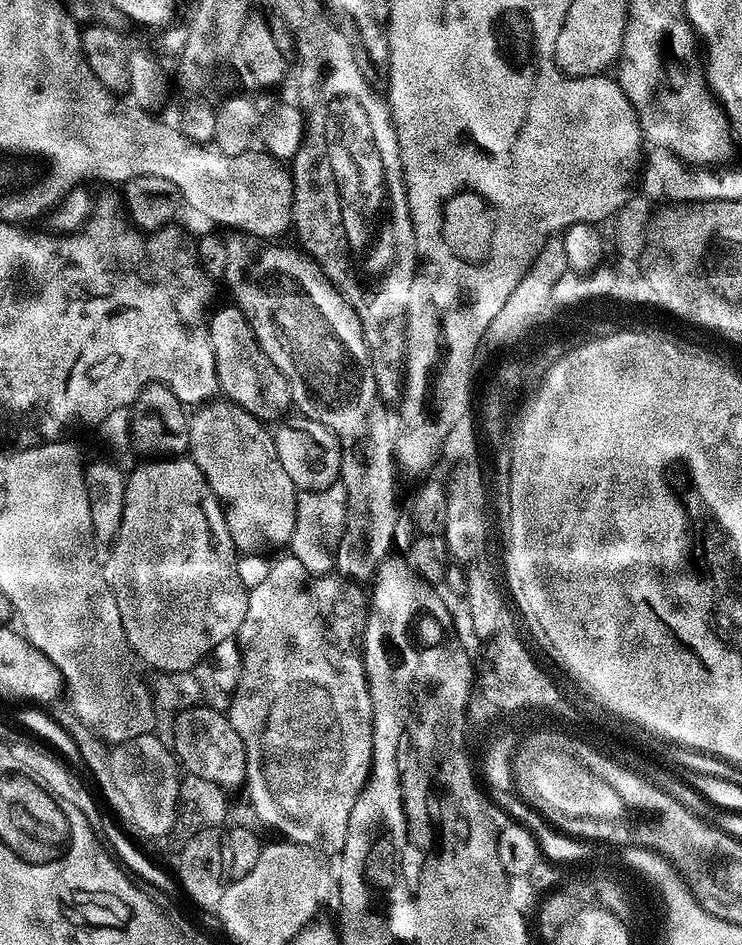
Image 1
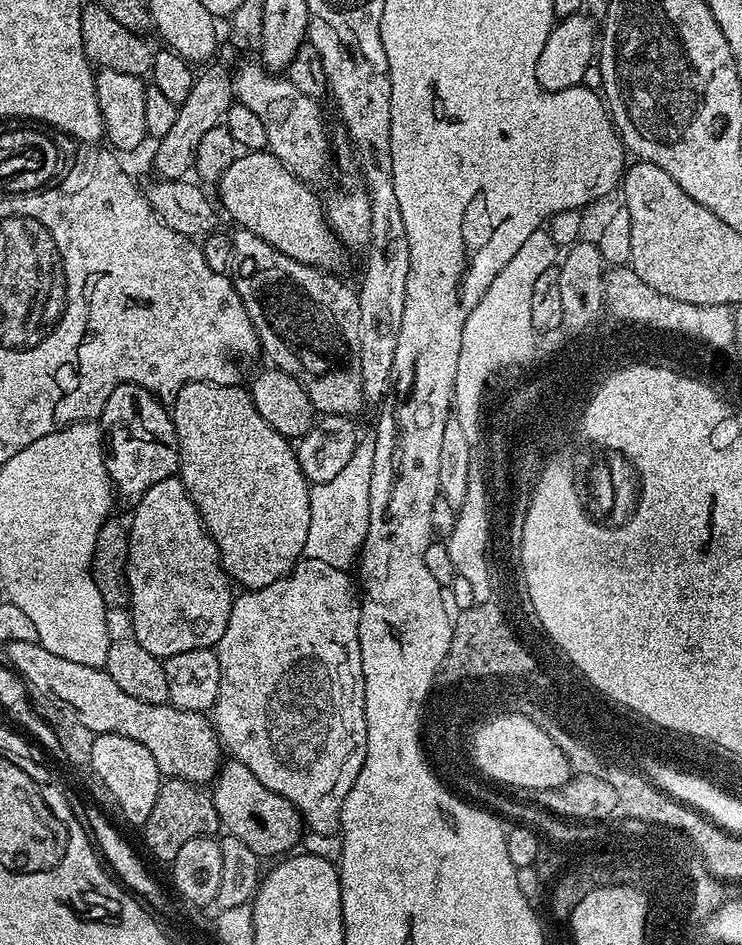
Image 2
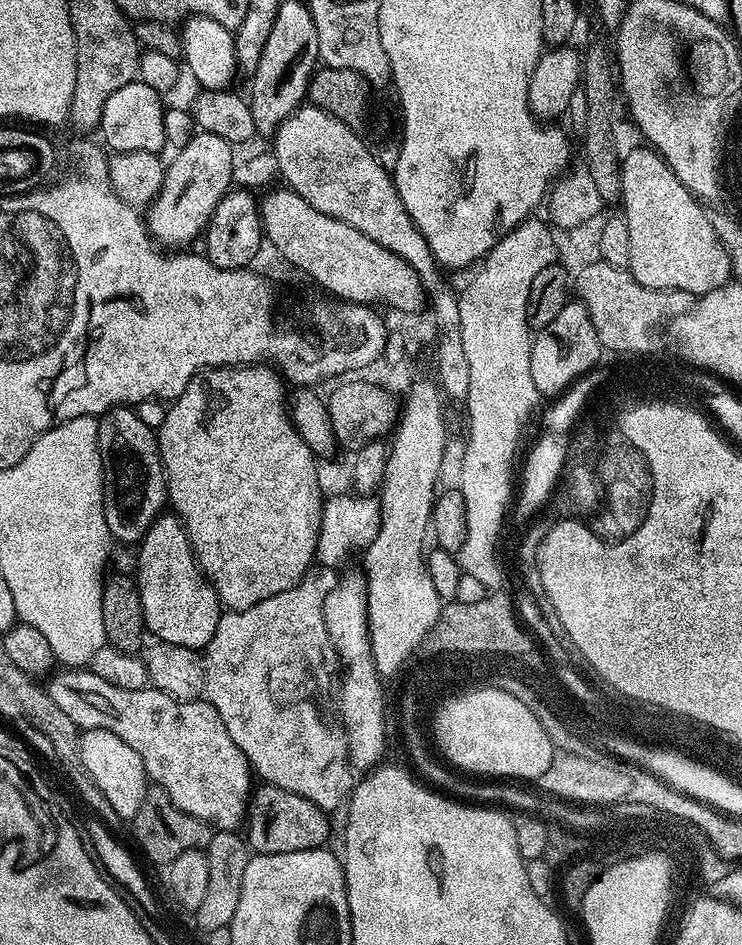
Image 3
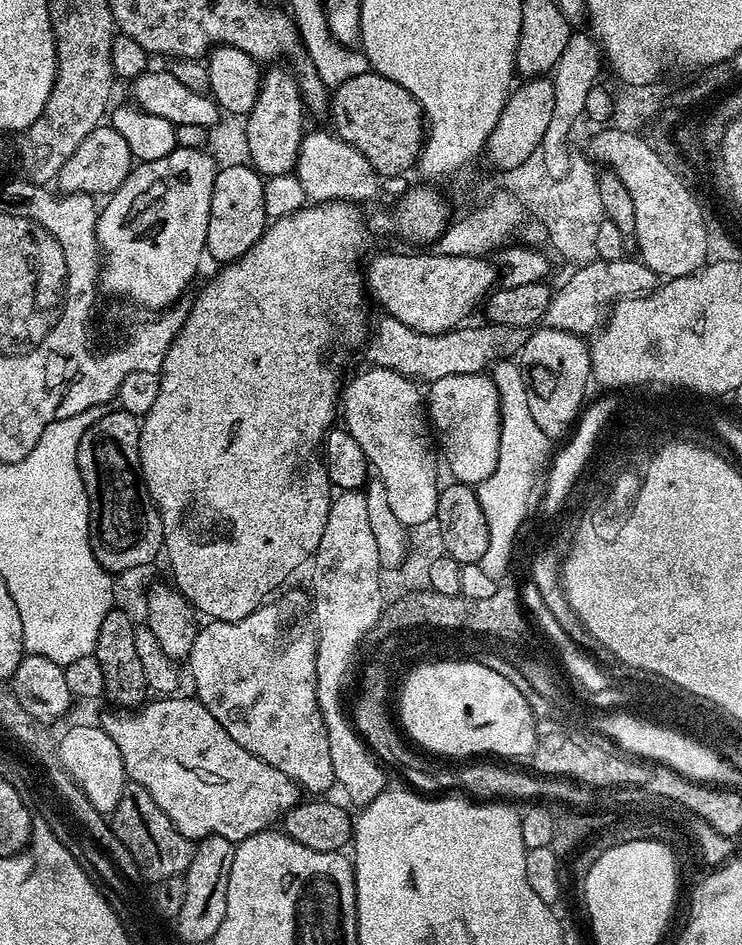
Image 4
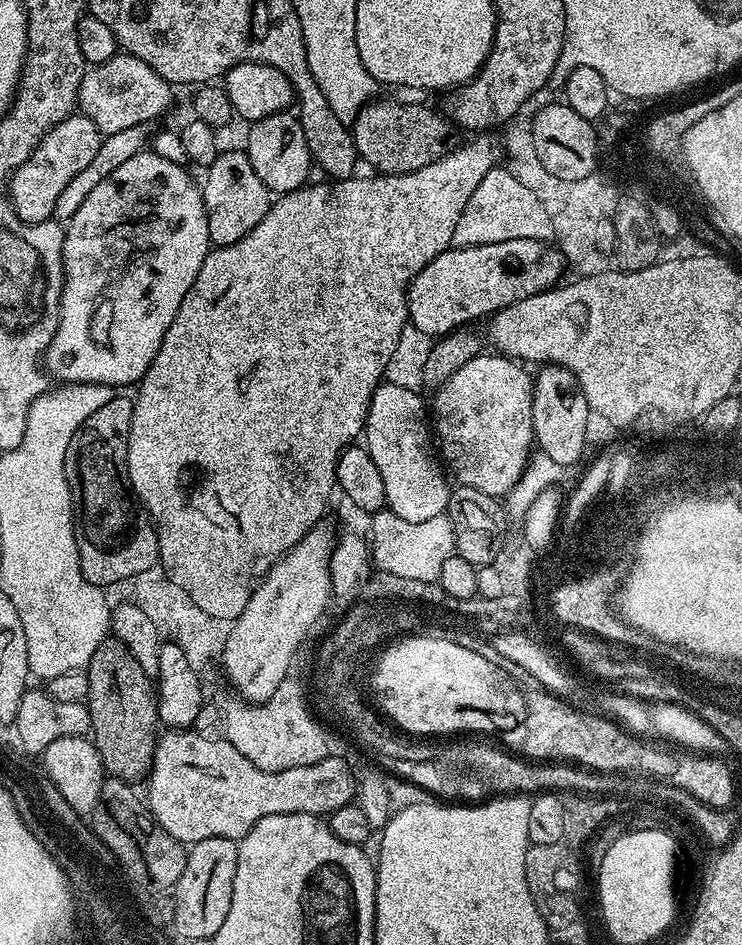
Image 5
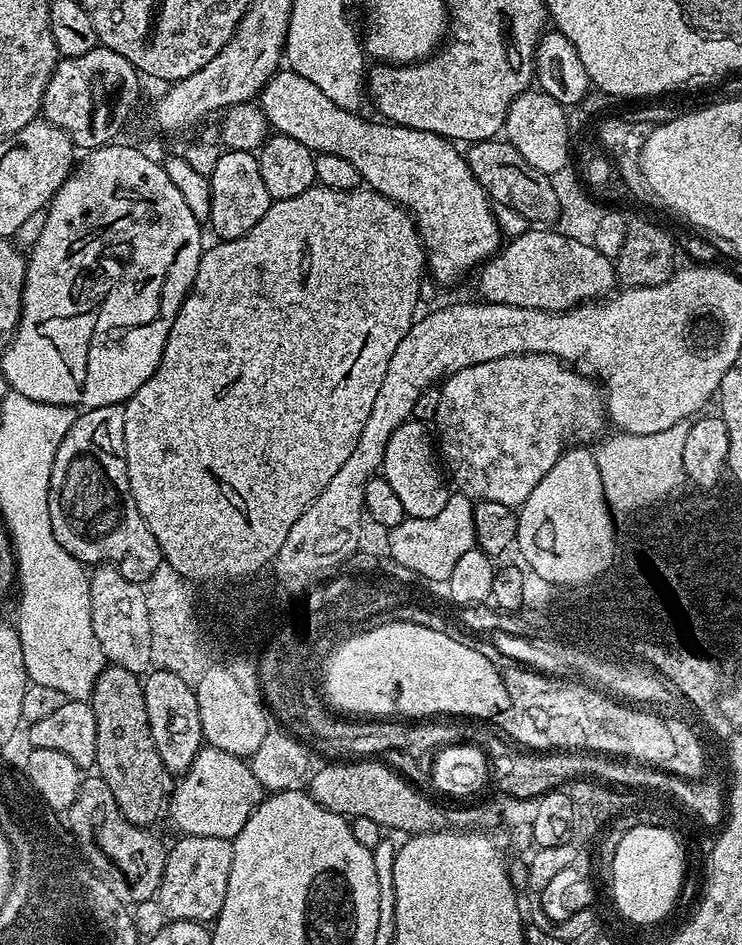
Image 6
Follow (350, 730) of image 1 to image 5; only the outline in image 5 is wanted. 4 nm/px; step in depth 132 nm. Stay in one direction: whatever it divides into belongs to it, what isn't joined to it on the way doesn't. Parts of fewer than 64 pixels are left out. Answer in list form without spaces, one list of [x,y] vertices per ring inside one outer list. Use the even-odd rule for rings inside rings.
[[[285,678],[278,690],[261,704],[232,698],[224,708],[223,739],[231,742],[238,754],[246,754],[258,770],[294,770],[294,766],[314,766],[329,755],[325,725],[314,715],[306,688],[293,678]]]

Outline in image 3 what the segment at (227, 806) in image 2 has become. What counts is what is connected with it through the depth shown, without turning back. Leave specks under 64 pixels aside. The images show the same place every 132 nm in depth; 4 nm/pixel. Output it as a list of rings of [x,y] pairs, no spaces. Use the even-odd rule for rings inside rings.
[[[261,783],[248,801],[246,813],[246,843],[253,853],[290,854],[298,850],[323,848],[328,840],[329,813],[323,812],[310,798],[302,798],[290,790]]]

